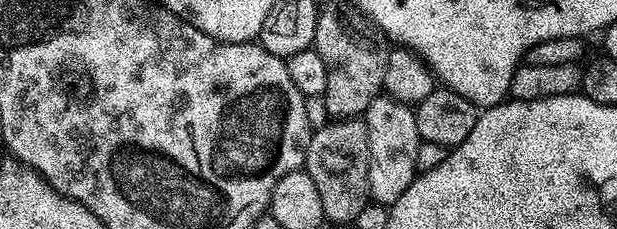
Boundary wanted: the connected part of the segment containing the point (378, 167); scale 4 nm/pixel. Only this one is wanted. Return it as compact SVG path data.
M375 96L362 117L368 135L368 195L377 204L390 206L406 194L406 186L416 179L418 173L414 158L418 155L421 139L415 111L392 96Z

